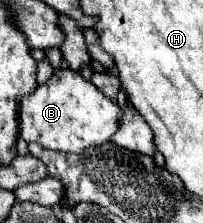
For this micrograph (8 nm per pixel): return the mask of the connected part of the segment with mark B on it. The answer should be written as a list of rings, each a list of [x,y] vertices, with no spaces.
[[[57,69],[57,71],[53,73],[53,77],[51,77],[45,85],[39,85],[31,95],[27,95],[27,97],[21,99],[21,103],[19,103],[19,137],[21,137],[23,141],[27,141],[27,143],[39,143],[39,145],[43,145],[45,149],[53,149],[53,151],[83,153],[83,149],[87,149],[87,147],[91,147],[91,145],[103,145],[103,143],[109,141],[109,137],[111,137],[111,135],[115,133],[115,129],[119,127],[119,115],[121,115],[121,109],[117,107],[117,103],[115,103],[113,99],[105,97],[91,81],[85,81],[85,79],[81,77],[81,73],[75,73],[75,71],[71,71],[71,69]]]

